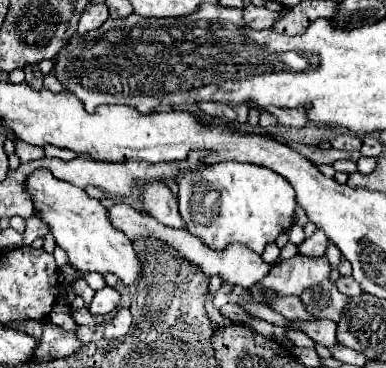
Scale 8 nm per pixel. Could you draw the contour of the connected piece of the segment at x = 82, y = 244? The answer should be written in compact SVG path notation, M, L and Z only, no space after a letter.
M35 170L27 176L27 194L31 194L35 210L39 210L37 216L49 226L57 246L67 252L69 264L75 270L99 274L113 272L125 286L133 284L139 278L143 262L139 260L133 242L121 230L111 226L107 208L99 200L89 198L83 188L57 180L49 170Z

